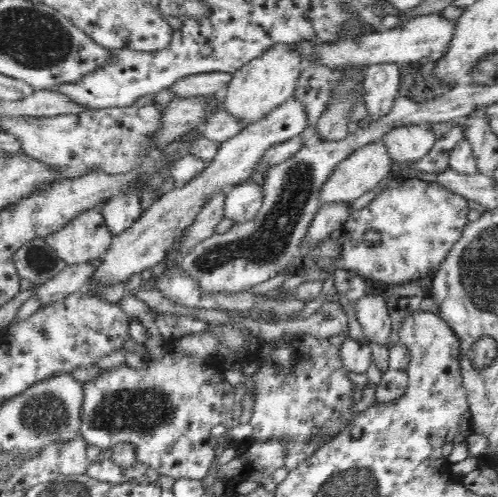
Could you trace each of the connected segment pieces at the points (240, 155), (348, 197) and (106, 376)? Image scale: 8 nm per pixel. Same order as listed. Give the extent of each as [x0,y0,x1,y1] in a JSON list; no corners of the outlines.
[[88,97,306,297],[318,140,392,208],[79,337,240,481]]

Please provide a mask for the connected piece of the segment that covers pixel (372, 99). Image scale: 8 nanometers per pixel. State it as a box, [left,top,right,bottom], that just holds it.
[362,64,400,125]

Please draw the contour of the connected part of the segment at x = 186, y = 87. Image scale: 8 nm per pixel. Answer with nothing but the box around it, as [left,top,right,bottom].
[167,72,231,98]

